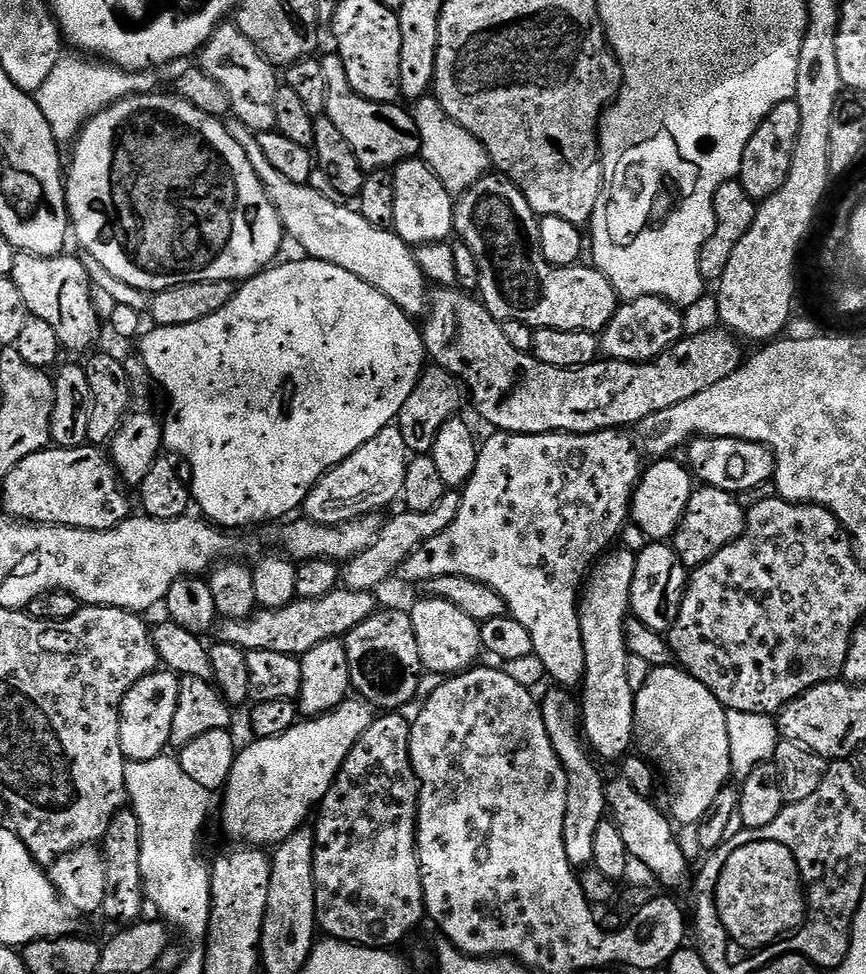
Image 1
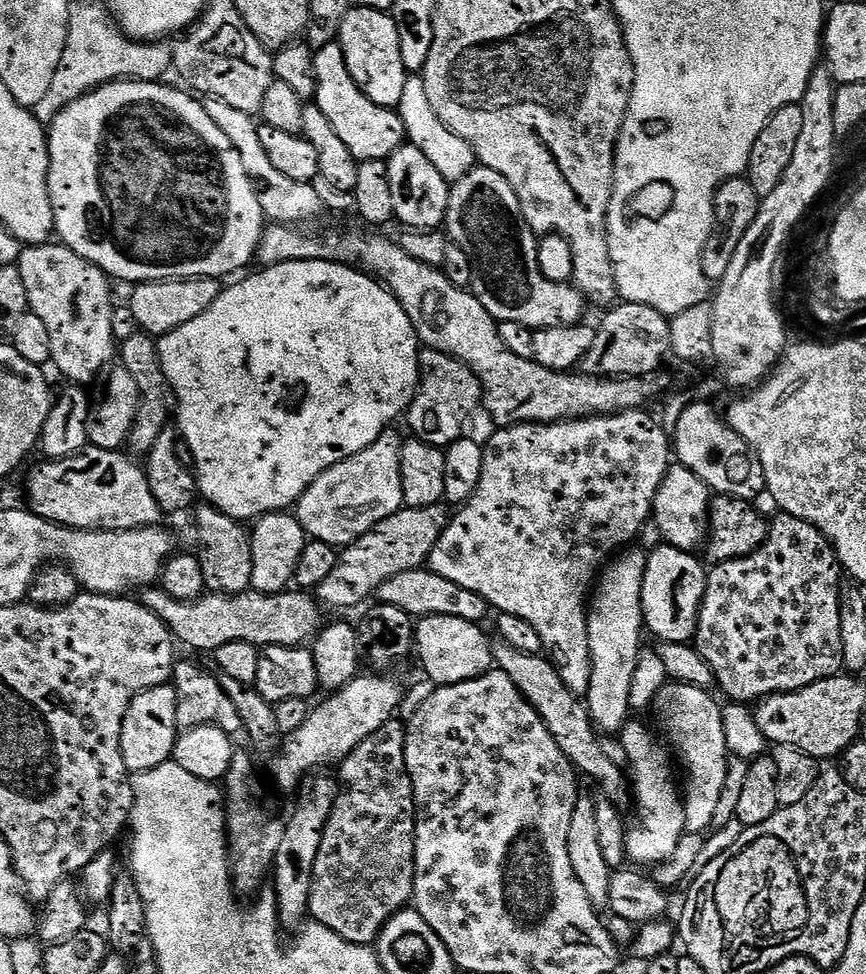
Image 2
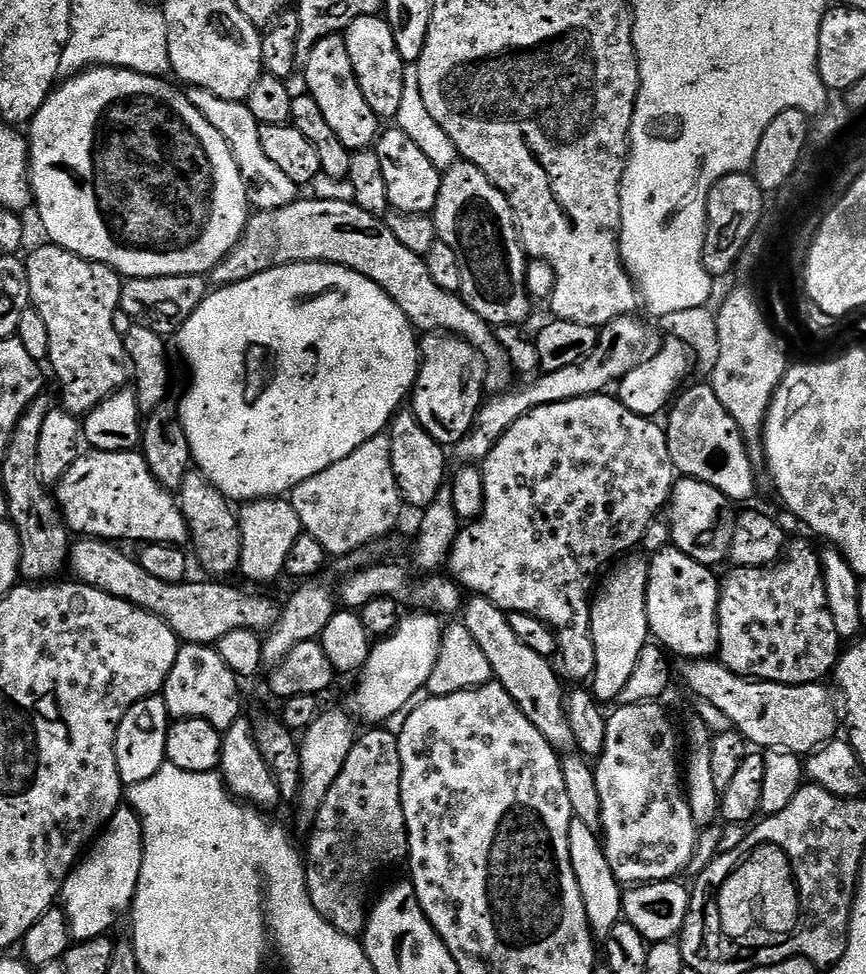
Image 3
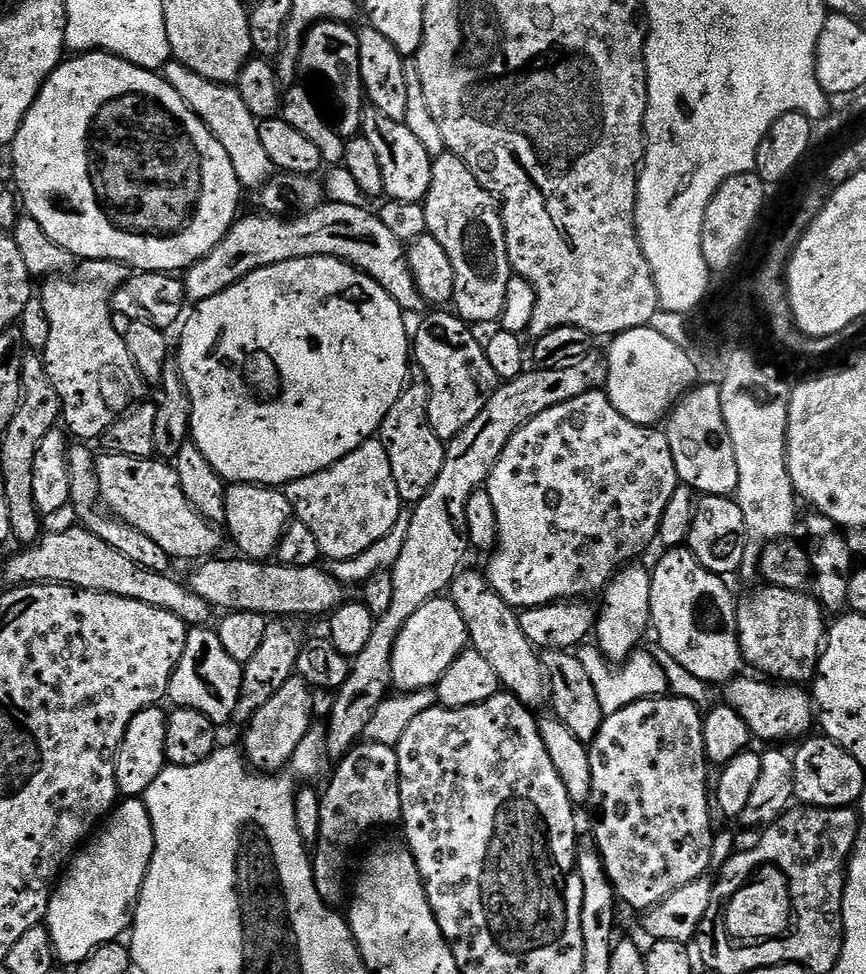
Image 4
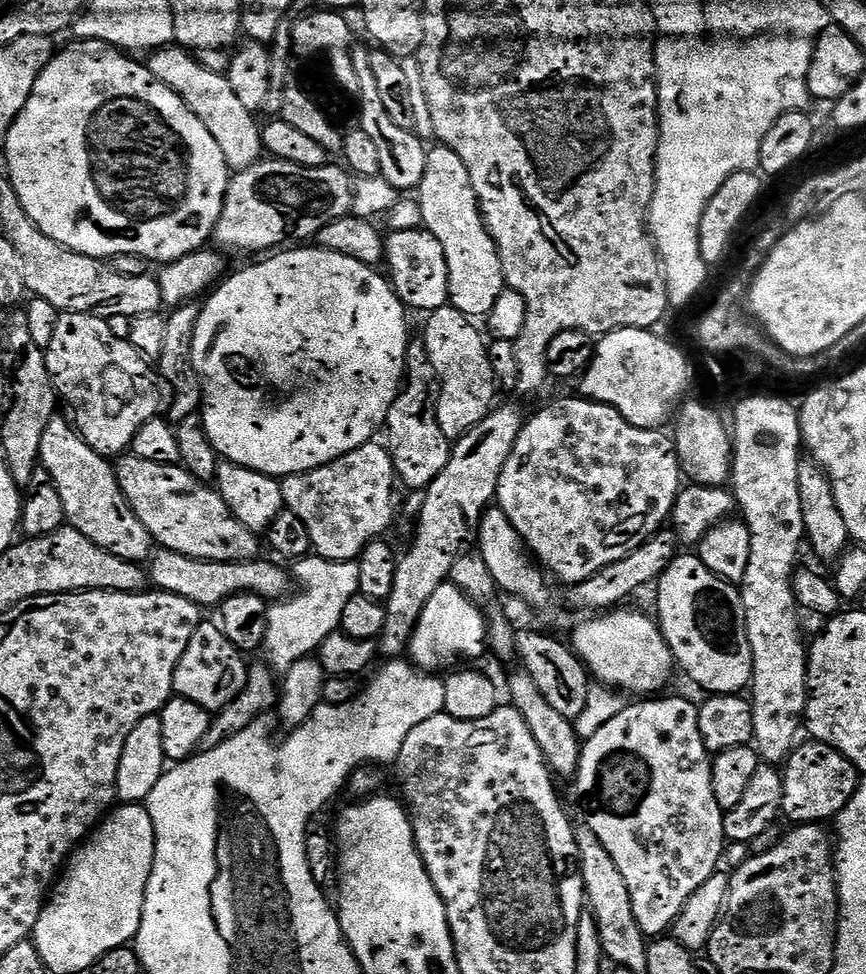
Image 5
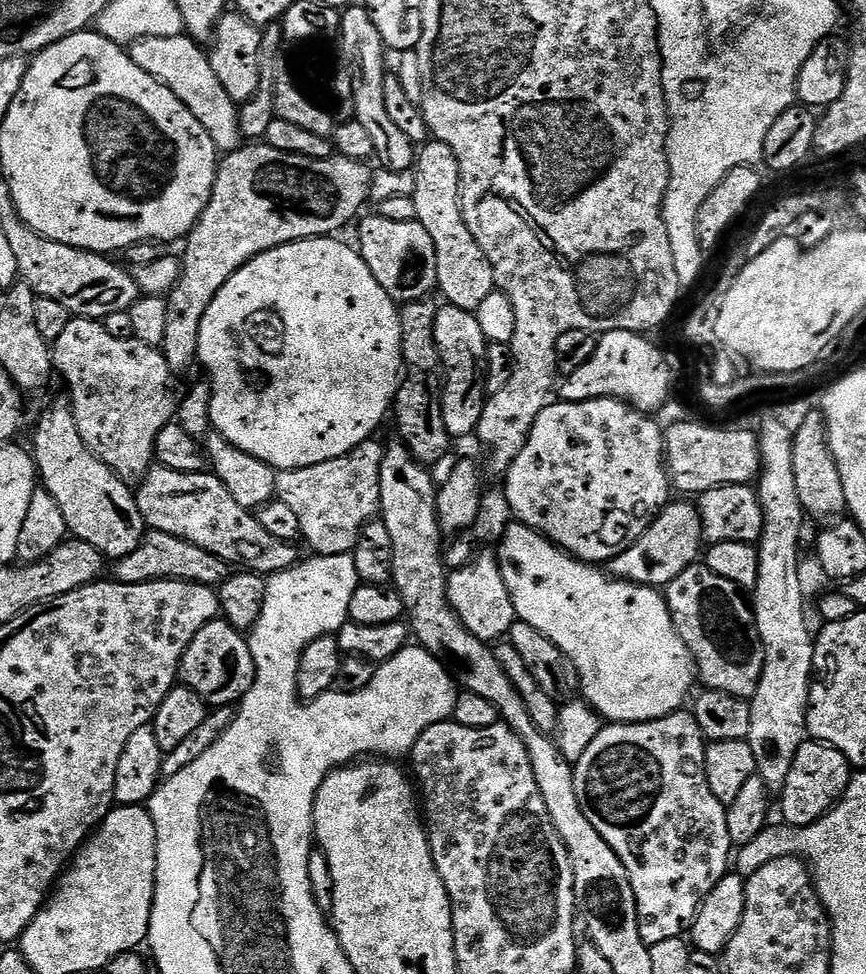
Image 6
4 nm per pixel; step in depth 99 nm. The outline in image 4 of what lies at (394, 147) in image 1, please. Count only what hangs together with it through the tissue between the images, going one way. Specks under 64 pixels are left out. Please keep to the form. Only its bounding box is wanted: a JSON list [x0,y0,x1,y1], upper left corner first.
[300,20,366,138]

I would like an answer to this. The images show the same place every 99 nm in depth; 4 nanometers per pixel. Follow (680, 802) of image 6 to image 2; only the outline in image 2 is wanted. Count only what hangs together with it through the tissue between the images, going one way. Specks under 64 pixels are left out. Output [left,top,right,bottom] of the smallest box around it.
[618,718,686,866]

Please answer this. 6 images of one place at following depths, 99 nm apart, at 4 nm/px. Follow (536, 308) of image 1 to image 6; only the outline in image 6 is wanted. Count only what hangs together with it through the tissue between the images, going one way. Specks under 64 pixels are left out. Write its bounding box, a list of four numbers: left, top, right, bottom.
[411,139,497,312]

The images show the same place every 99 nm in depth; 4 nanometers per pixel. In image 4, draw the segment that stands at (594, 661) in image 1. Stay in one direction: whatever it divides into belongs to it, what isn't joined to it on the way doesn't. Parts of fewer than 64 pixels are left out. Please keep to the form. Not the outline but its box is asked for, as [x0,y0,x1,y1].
[594,566,652,664]

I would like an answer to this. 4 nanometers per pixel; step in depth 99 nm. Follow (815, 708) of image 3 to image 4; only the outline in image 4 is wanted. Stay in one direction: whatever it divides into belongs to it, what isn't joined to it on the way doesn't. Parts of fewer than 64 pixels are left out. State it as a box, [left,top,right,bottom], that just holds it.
[722,674,814,742]

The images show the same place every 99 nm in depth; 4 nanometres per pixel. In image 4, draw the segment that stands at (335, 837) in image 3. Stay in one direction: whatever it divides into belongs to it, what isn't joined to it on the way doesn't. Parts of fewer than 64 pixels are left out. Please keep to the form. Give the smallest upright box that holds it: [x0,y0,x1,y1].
[311,740,404,906]

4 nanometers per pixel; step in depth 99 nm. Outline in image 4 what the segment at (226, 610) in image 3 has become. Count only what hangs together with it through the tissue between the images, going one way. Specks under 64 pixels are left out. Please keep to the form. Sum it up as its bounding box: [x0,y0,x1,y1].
[4,526,214,626]

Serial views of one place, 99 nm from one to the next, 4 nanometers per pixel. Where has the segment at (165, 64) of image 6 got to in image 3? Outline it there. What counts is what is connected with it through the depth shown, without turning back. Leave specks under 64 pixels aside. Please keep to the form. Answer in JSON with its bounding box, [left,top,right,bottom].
[186,88,298,212]

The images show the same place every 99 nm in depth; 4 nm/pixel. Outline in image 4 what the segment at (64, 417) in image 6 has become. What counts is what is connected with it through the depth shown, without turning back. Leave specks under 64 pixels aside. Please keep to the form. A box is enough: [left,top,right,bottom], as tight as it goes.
[68,444,172,573]

